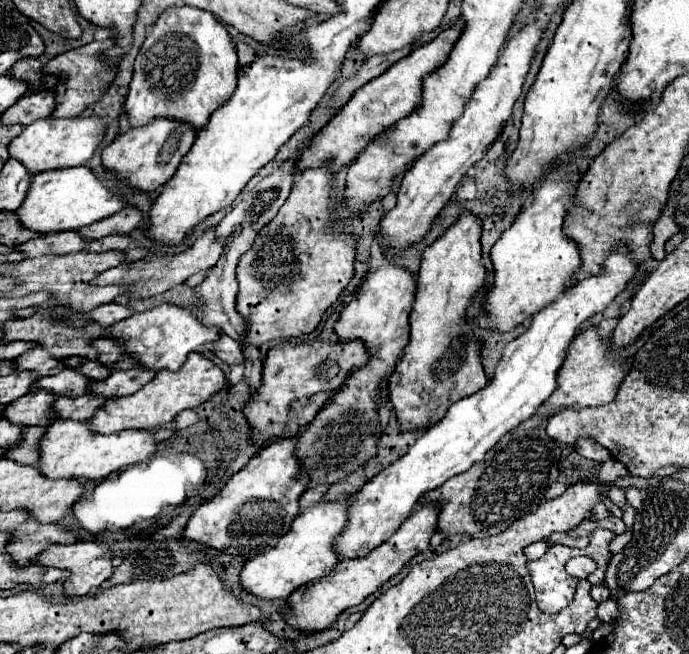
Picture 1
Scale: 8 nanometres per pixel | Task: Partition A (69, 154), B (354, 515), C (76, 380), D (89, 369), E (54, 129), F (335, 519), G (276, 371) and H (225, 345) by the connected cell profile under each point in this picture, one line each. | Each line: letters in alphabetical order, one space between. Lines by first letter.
A E
B
C
D
F
G
H

